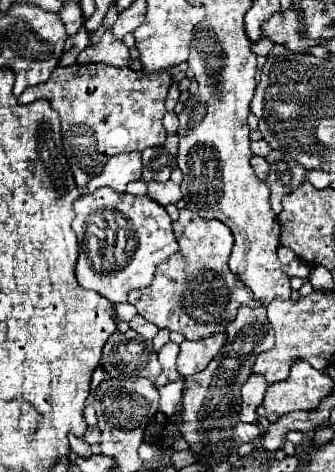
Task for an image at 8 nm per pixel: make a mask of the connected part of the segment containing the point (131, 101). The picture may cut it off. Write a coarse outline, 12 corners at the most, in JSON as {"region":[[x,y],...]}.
{"region":[[56,67],[48,99],[76,185],[118,153],[166,141],[172,77]]}

